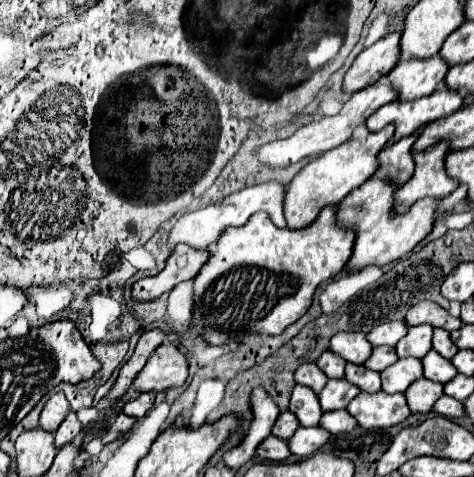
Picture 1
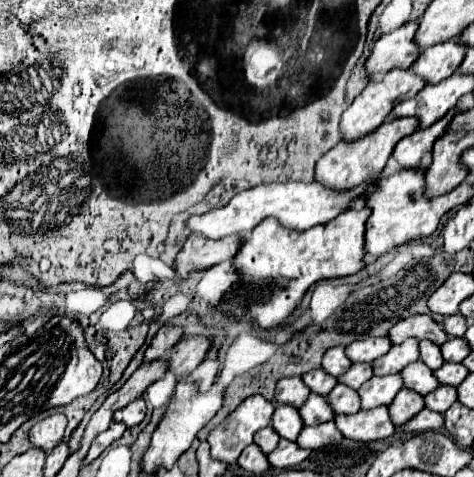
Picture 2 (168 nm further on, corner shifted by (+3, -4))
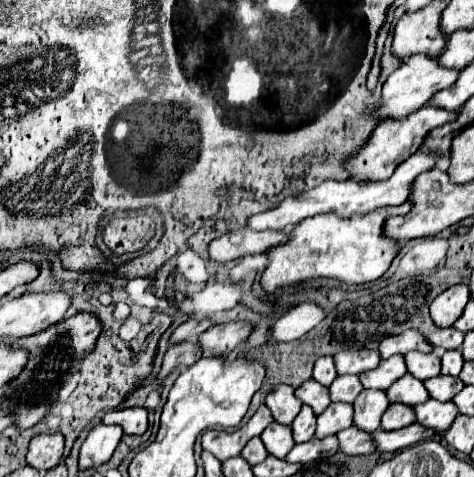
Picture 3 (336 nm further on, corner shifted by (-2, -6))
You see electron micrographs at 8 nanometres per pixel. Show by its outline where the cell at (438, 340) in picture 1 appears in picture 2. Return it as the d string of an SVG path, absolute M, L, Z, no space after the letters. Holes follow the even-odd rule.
M422 340L420 342L420 360L424 360L432 370L438 370L444 364L440 346L430 342L430 340Z

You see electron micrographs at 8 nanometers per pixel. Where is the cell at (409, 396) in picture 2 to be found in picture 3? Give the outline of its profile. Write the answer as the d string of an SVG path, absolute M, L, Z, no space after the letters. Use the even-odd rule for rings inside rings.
M389 406L381 418L381 428L383 430L399 430L409 424L413 424L415 416L411 414L409 406Z

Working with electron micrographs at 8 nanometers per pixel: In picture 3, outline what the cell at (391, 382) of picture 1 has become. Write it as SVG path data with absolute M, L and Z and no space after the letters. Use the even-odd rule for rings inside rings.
M363 390L353 402L353 426L365 432L377 430L387 406L389 402L383 390Z

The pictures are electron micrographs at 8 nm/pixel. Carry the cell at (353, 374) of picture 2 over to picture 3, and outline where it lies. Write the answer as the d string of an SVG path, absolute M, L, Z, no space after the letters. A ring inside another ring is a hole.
M339 376L329 386L329 396L331 396L331 402L353 404L353 400L357 398L357 394L361 390L363 390L363 386L357 376Z

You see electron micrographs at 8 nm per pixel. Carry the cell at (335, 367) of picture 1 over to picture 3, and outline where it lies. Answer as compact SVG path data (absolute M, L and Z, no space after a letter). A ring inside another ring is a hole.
M307 380L303 386L299 386L295 390L295 396L307 404L315 416L319 416L327 406L329 406L329 398L327 398L327 388L325 386L319 386L319 382L315 380Z

